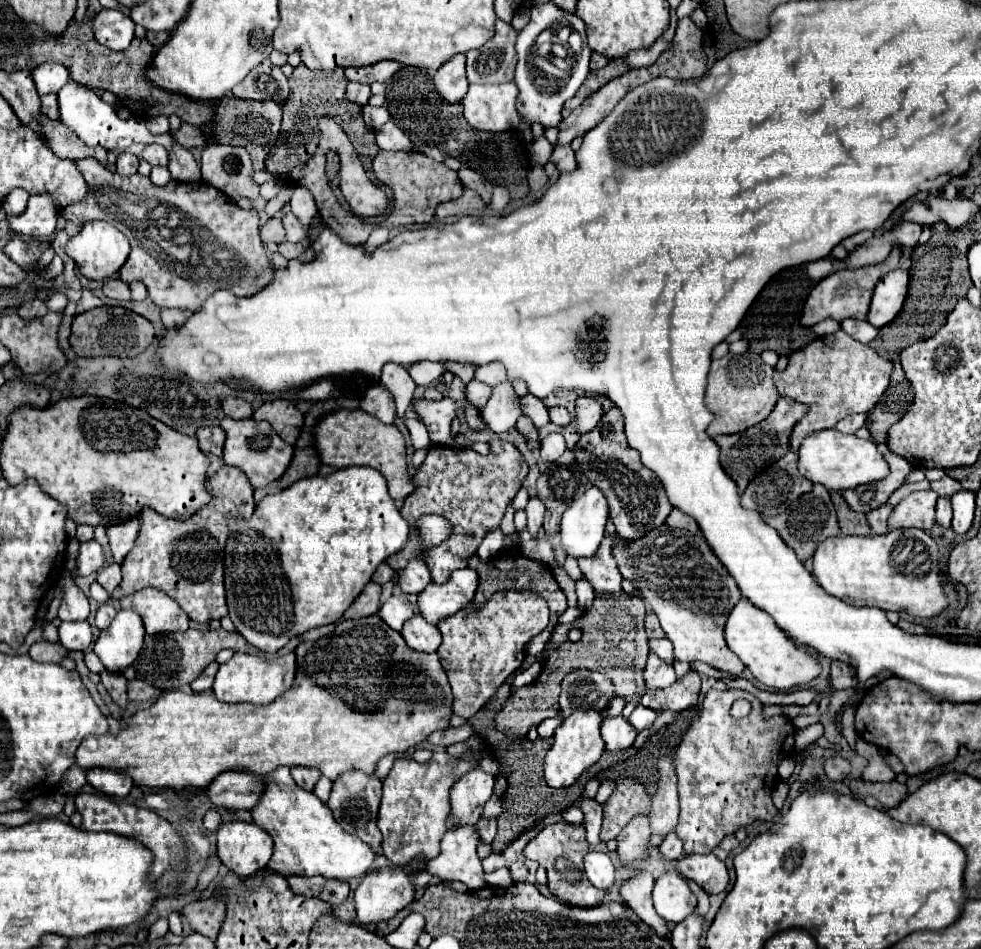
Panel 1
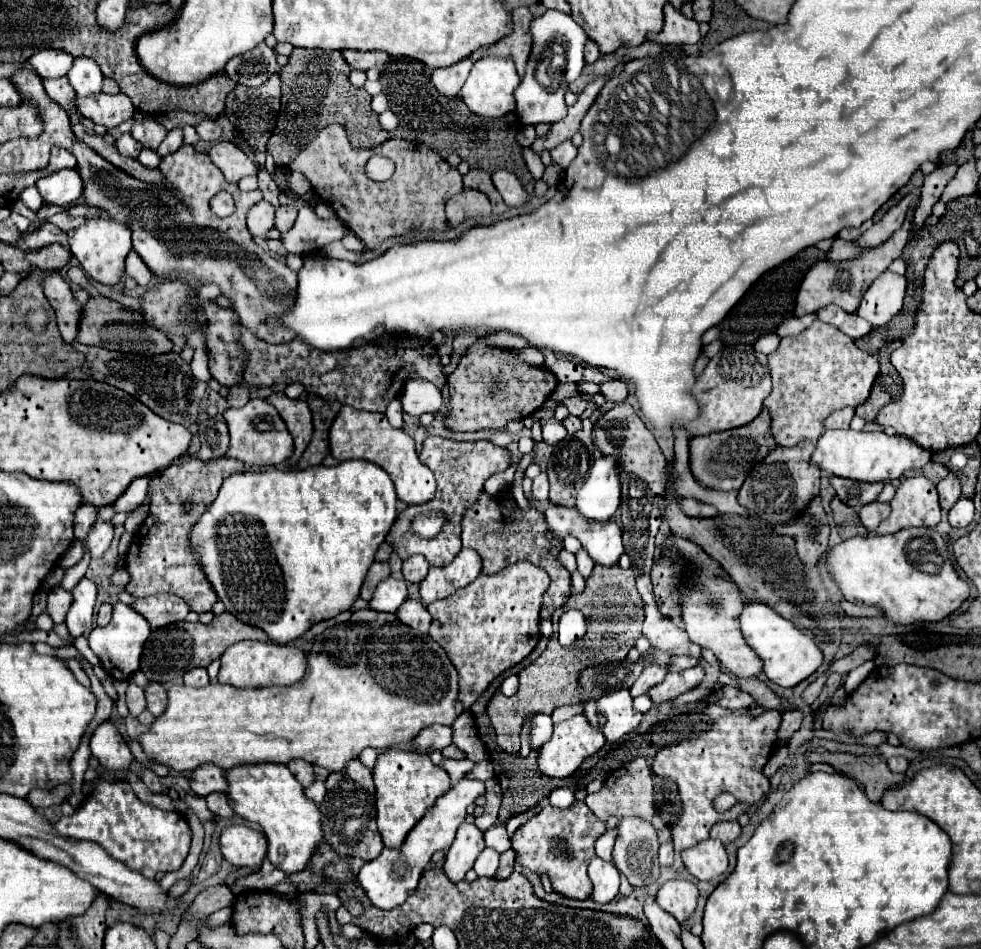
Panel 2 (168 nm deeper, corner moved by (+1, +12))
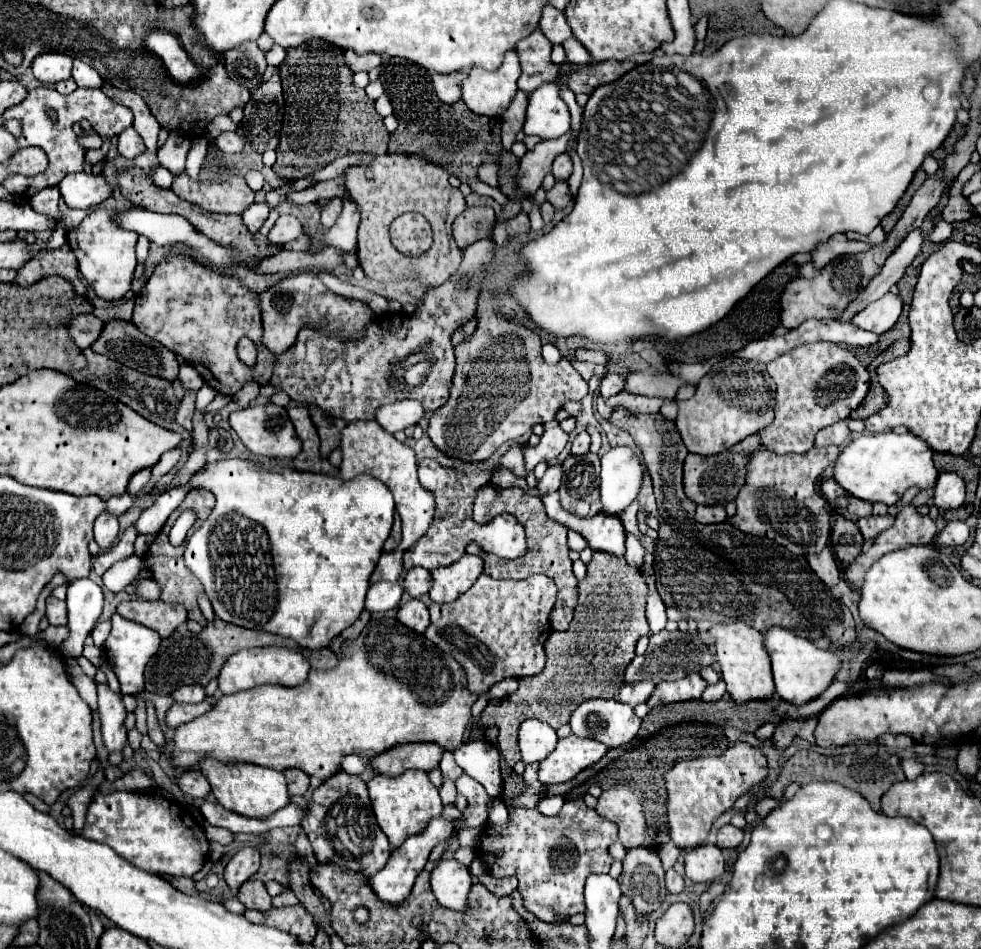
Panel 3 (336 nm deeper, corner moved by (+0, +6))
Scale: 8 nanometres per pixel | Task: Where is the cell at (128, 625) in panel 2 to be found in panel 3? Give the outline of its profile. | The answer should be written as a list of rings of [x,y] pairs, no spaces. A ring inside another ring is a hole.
[[[114,612],[110,616],[110,620],[112,620],[112,632],[110,632],[110,638],[106,640],[104,648],[114,656],[114,662],[116,662],[114,674],[118,676],[120,692],[130,694],[130,696],[138,696],[144,692],[144,668],[150,662],[150,658],[158,652],[160,636],[158,636],[158,632],[154,632],[146,626],[140,626],[136,622],[122,618],[118,612]]]

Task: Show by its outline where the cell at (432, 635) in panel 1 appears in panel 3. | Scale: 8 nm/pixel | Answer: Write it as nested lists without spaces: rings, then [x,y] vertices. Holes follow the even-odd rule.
[[[410,600],[410,602],[406,602],[406,604],[400,606],[398,620],[404,626],[412,628],[414,632],[420,632],[422,634],[428,628],[428,624],[430,624],[428,608],[426,608],[426,604],[422,600]]]

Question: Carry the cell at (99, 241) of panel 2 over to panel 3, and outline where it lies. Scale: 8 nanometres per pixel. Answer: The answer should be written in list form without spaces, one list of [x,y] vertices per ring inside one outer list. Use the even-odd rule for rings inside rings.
[[[94,210],[80,222],[74,246],[74,254],[78,258],[78,270],[100,298],[108,302],[118,302],[130,290],[136,268],[136,254],[134,254],[136,240],[138,240],[136,232],[124,230],[118,224],[118,212]]]

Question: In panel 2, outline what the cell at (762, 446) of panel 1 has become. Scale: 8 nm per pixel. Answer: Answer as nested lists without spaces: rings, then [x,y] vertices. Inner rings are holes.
[[[763,408],[763,412],[749,424],[725,430],[725,432],[713,432],[707,436],[693,436],[689,442],[691,448],[691,470],[693,476],[703,482],[709,488],[717,490],[739,490],[743,480],[741,472],[745,474],[751,468],[751,462],[763,460],[773,448],[775,440],[771,436],[771,418],[769,410]]]

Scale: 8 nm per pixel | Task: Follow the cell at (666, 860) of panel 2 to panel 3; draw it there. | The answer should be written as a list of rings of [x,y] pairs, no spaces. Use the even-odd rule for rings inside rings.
[[[674,870],[666,872],[666,890],[668,894],[680,894],[684,890],[684,878],[678,876]]]

